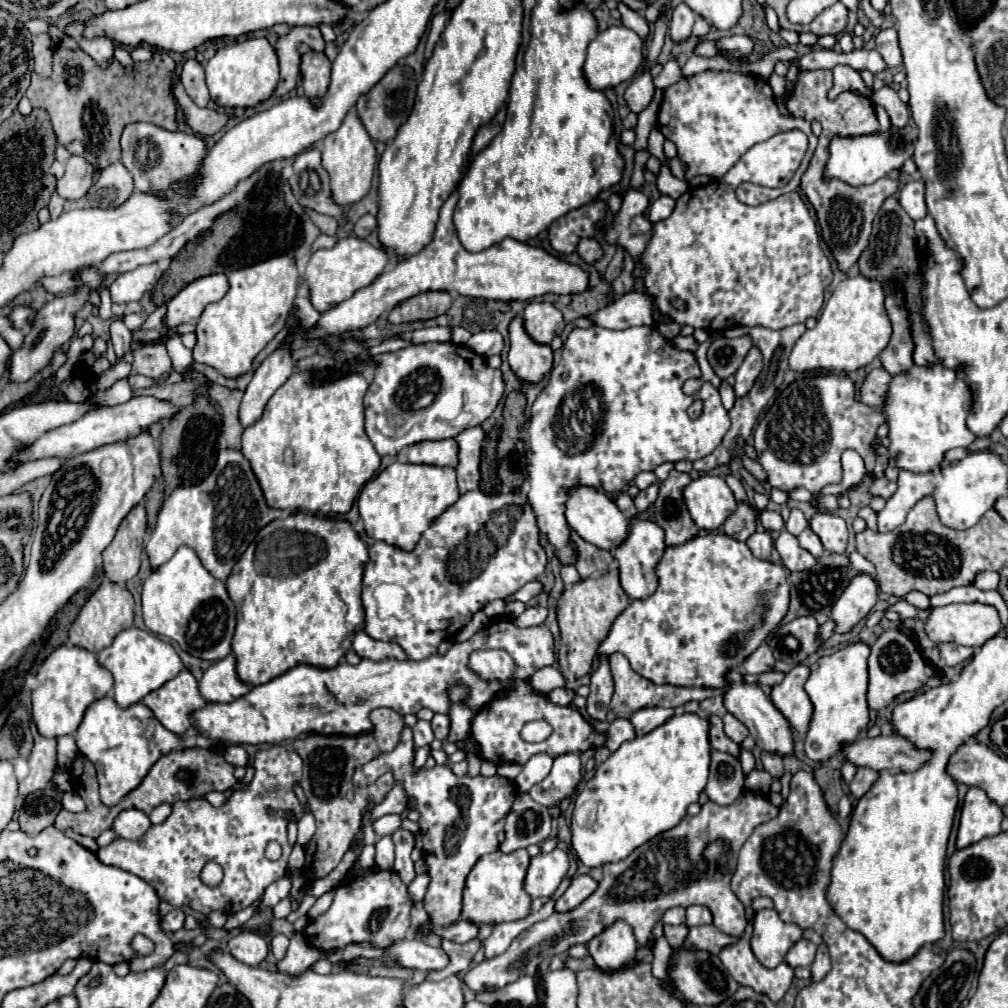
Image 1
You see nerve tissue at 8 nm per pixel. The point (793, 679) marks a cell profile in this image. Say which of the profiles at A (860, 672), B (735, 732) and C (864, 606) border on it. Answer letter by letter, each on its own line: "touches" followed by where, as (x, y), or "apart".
A: touches (809, 699)
B: apart
C: apart

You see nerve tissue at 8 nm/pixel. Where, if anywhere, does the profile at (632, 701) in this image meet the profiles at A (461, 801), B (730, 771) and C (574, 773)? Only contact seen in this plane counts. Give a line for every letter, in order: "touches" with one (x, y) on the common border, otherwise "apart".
A: apart
B: apart
C: apart

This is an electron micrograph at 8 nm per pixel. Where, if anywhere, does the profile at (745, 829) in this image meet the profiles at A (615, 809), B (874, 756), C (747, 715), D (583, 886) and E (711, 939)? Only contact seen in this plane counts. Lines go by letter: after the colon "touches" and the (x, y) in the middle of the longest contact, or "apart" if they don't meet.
A: touches (644, 843)
B: apart
C: apart
D: touches (580, 902)
E: touches (723, 931)

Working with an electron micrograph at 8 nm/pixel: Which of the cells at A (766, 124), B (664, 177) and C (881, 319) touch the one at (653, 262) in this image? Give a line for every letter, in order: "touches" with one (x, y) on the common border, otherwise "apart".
A: touches (761, 203)
B: touches (683, 192)
C: touches (822, 307)

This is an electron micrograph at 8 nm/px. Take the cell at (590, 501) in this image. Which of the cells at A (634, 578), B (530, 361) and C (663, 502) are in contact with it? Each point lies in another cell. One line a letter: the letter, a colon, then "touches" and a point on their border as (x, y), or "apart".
A: touches (624, 537)
B: apart
C: apart

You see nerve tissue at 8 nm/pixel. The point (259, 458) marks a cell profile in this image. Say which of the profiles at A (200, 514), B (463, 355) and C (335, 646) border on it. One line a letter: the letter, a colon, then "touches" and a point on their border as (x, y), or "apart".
A: touches (259, 483)
B: touches (364, 422)
C: touches (308, 512)

